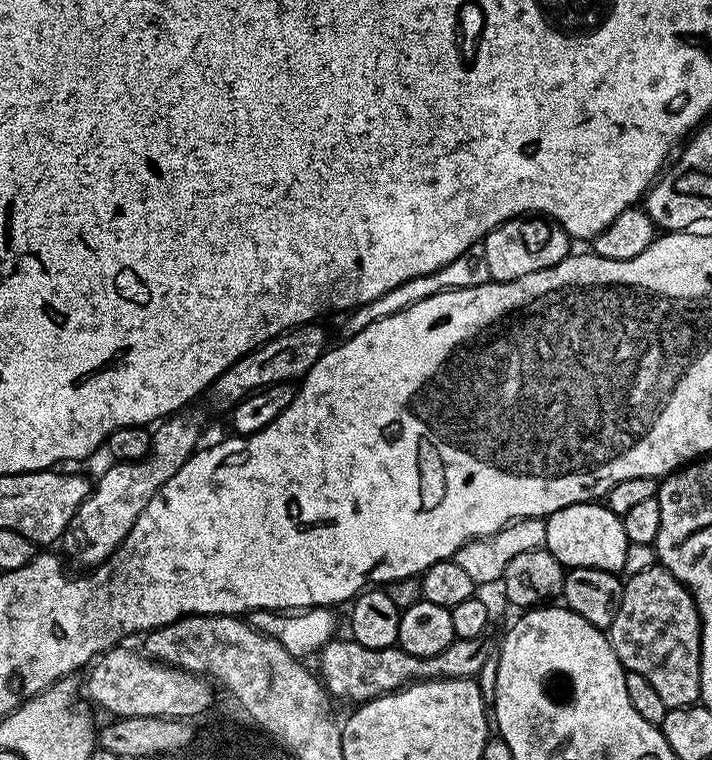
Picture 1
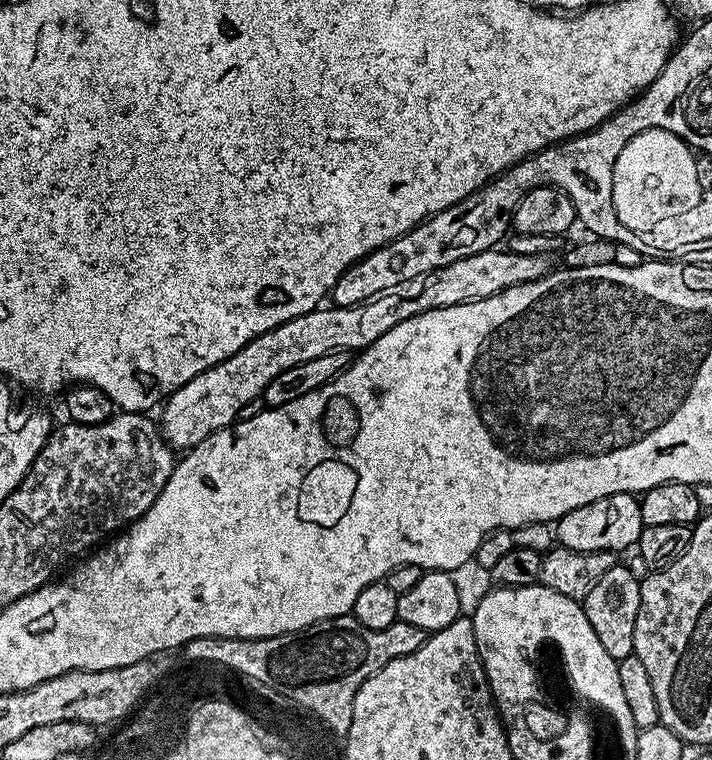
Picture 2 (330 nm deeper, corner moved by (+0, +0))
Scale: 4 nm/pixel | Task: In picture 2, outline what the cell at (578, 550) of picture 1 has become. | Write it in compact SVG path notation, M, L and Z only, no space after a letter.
M619 492L589 500L586 506L572 508L554 524L554 536L559 547L579 552L623 553L623 548L639 545L644 529L640 501L631 492Z

